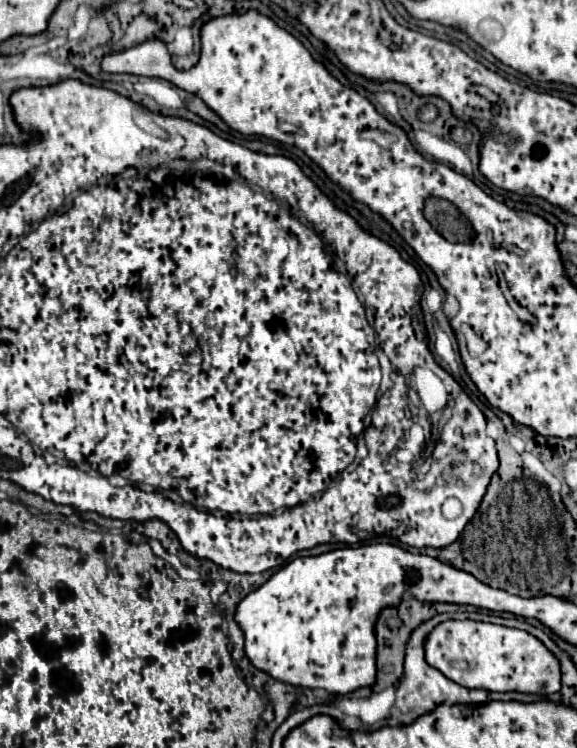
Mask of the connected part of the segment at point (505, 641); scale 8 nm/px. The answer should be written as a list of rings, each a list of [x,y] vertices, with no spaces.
[[[445,620],[427,636],[425,660],[449,680],[465,688],[541,696],[561,690],[561,664],[555,654],[539,638],[517,628],[473,620]]]

